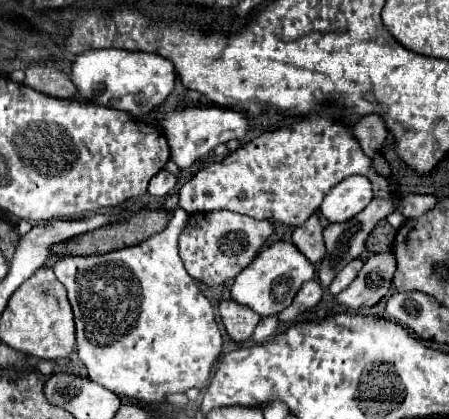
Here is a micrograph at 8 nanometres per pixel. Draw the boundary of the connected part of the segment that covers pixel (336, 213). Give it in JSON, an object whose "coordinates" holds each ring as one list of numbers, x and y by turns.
{"coordinates":[[348,176,324,196,320,212,328,222,346,222,364,210,372,198,372,186,366,176]]}

